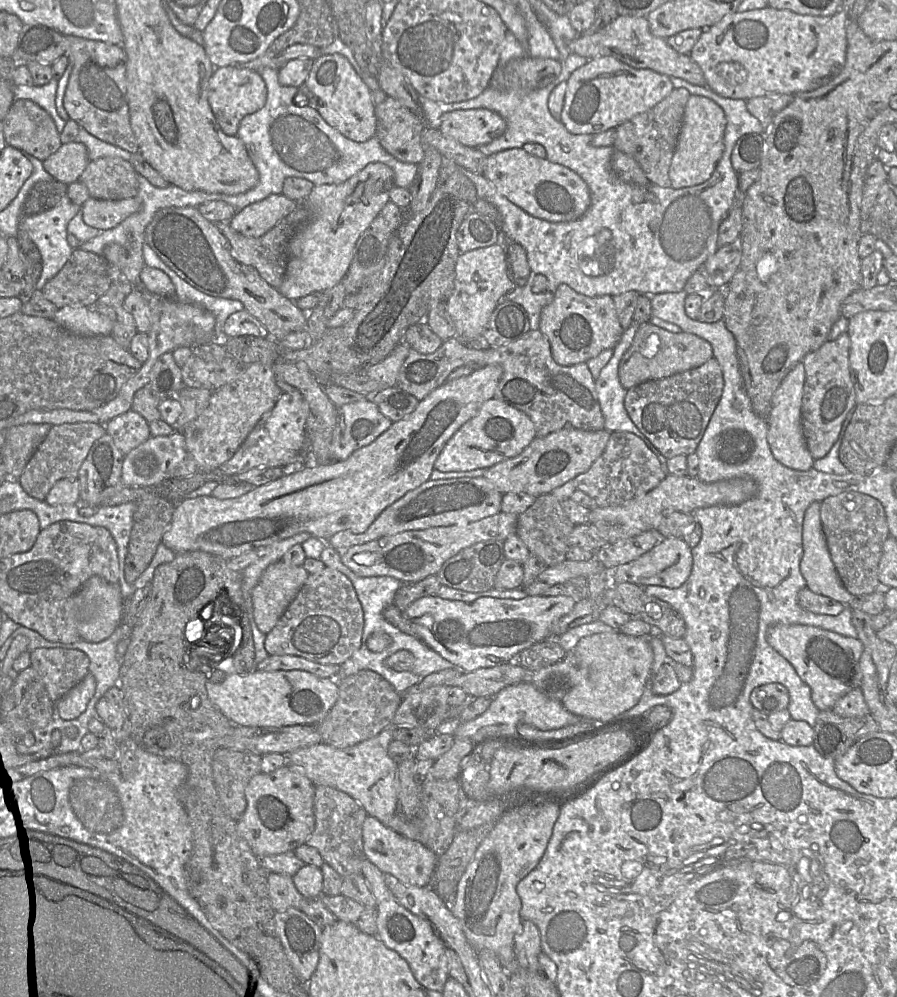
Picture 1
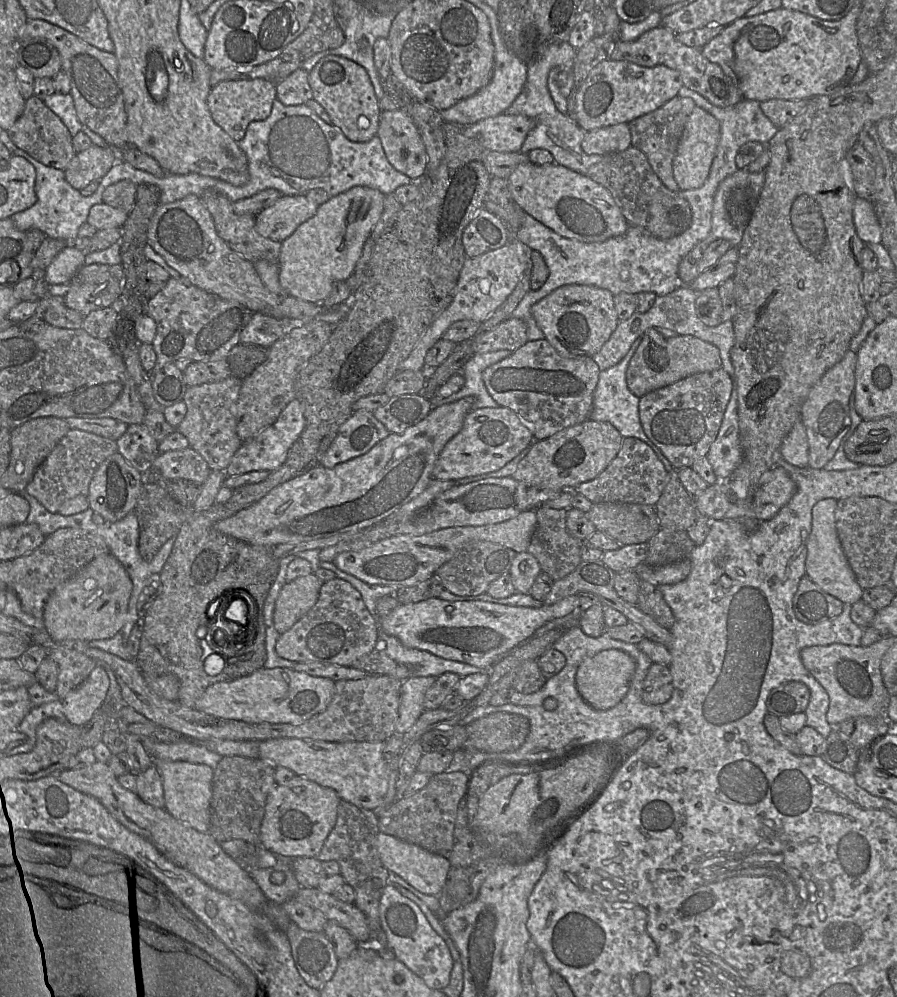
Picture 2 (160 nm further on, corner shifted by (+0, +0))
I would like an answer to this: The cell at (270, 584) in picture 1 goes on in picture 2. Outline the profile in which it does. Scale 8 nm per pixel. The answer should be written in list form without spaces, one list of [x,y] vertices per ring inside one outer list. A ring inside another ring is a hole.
[[[311,573],[282,587],[275,602],[273,624],[279,634],[289,630],[317,602],[323,581]]]

